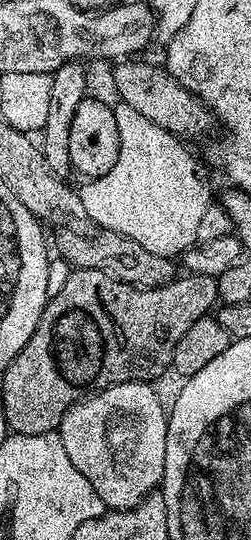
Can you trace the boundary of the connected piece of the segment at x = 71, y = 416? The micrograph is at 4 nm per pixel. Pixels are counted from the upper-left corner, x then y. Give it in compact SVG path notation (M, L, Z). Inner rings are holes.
M127 382L97 390L83 402L75 402L60 421L58 433L62 448L66 448L74 468L78 468L78 472L90 480L94 492L98 492L108 510L134 510L147 494L153 493L163 483L168 415L166 406L160 403L156 395L156 388L146 382Z

